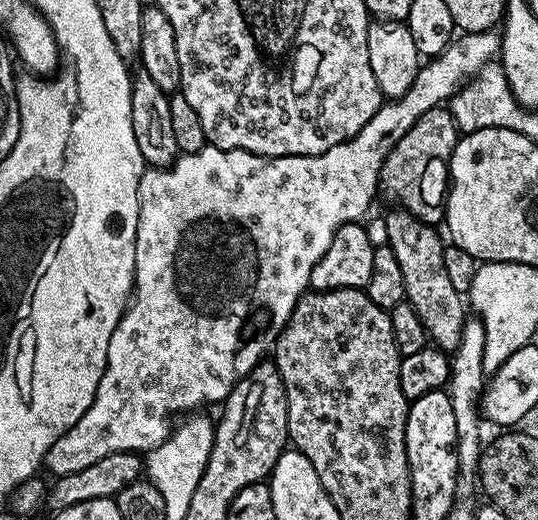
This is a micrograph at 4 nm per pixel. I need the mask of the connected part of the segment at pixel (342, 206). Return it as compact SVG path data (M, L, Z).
M497 29L484 30L482 32L476 32L475 34L463 33L461 36L455 37L453 41L447 46L446 50L439 52L439 54L433 55L429 59L430 62L427 64L419 65L418 75L416 80L412 80L412 88L408 88L408 92L404 92L404 96L395 98L393 100L383 101L382 107L376 112L376 116L372 116L372 120L368 120L368 124L364 124L364 128L360 128L360 132L356 132L356 136L352 136L348 140L344 140L340 144L336 144L336 148L328 148L328 152L323 154L313 154L312 156L284 156L283 158L265 158L263 154L253 154L247 150L221 150L219 146L207 145L200 152L192 152L191 154L179 153L178 159L174 161L170 166L151 166L143 169L142 175L140 176L140 188L138 189L138 223L136 224L136 268L134 269L134 293L126 307L126 311L123 312L122 318L116 324L116 328L112 332L112 336L108 340L108 356L106 357L106 367L104 372L100 376L100 384L96 388L94 393L94 399L92 404L88 408L88 412L84 412L84 416L80 416L80 420L76 420L76 424L72 424L72 428L68 428L68 432L64 432L60 436L60 440L56 440L56 444L52 444L52 448L48 448L46 453L46 461L44 463L45 469L51 470L51 475L54 478L60 476L68 476L72 472L81 472L84 468L89 468L91 464L96 464L96 460L104 460L104 456L108 456L112 452L124 452L125 450L133 450L135 452L147 452L146 450L157 451L161 447L162 443L170 437L172 433L172 421L170 417L173 414L185 415L187 412L194 412L197 406L202 406L205 402L215 402L215 404L221 404L225 402L228 395L232 392L232 388L238 381L245 376L253 368L258 365L259 362L263 361L267 357L268 351L273 347L278 334L284 327L286 327L286 321L290 318L298 299L303 294L307 293L308 287L310 286L310 277L312 276L312 268L316 266L320 260L320 256L324 256L324 252L328 252L328 244L332 244L332 236L337 230L344 224L349 222L358 222L359 220L365 219L368 212L366 209L370 206L370 201L374 198L375 194L379 191L378 176L382 171L382 164L388 152L392 150L400 139L404 136L404 132L408 132L408 128L412 128L412 124L416 124L416 120L420 120L420 116L424 116L424 112L428 112L432 108L442 106L447 103L460 89L460 87L467 83L478 70L484 68L489 62L495 61L499 57L502 48L502 40Z

